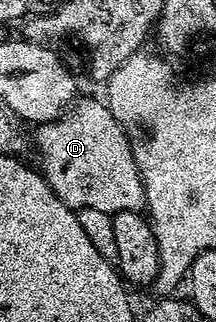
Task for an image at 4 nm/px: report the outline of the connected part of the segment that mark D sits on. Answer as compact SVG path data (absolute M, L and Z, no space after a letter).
M77 99L63 116L39 125L35 132L36 156L40 159L38 171L50 186L50 190L58 194L58 198L67 208L73 210L89 208L90 210L102 210L109 214L122 210L145 211L143 178L140 177L140 170L135 164L132 141L124 126L116 120L103 99Z

